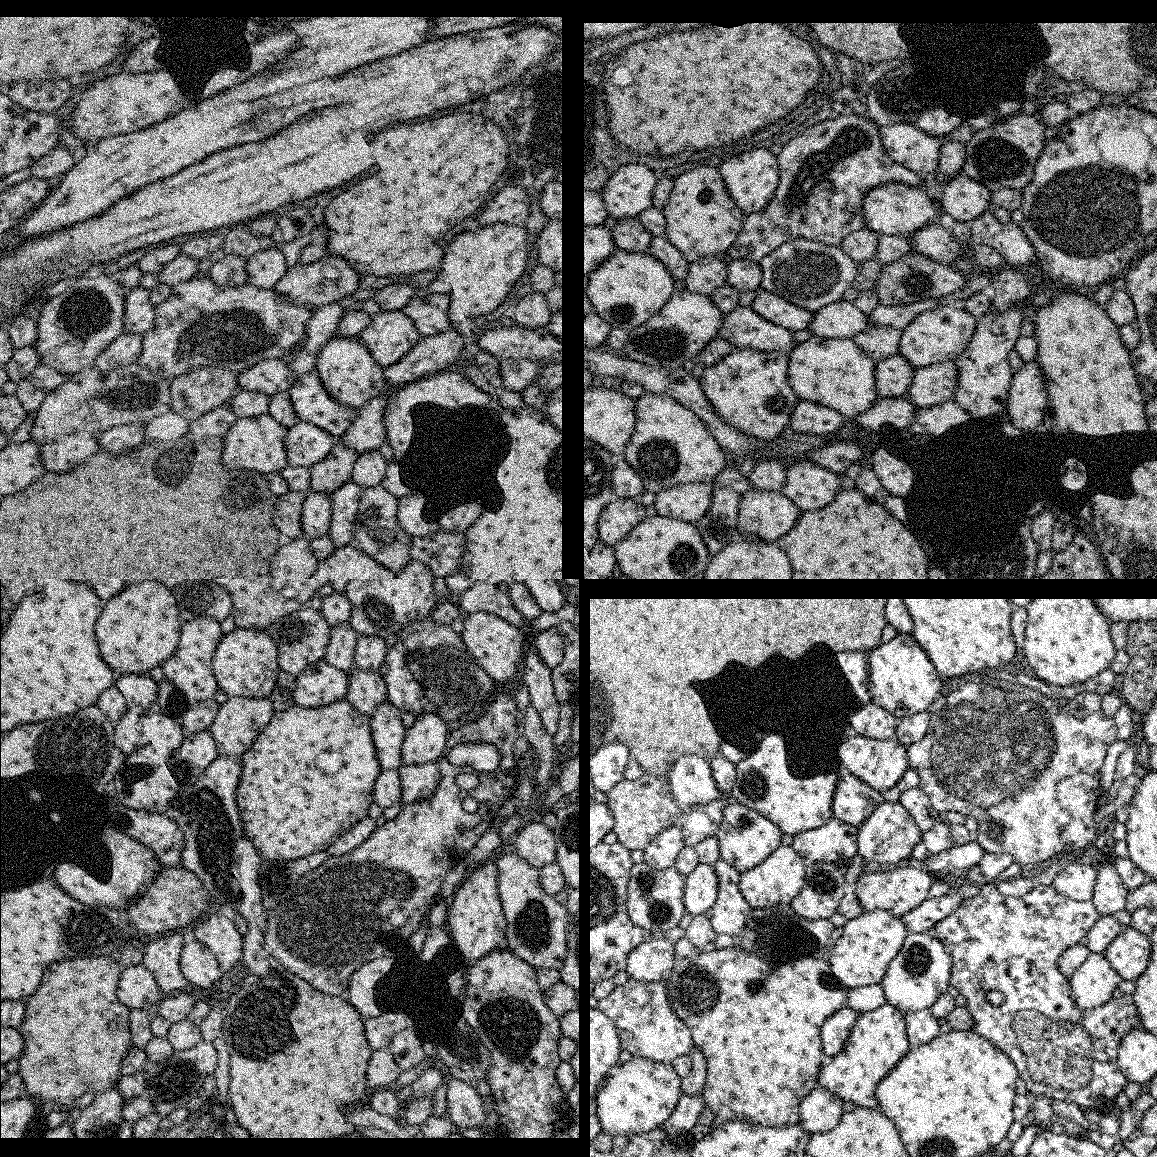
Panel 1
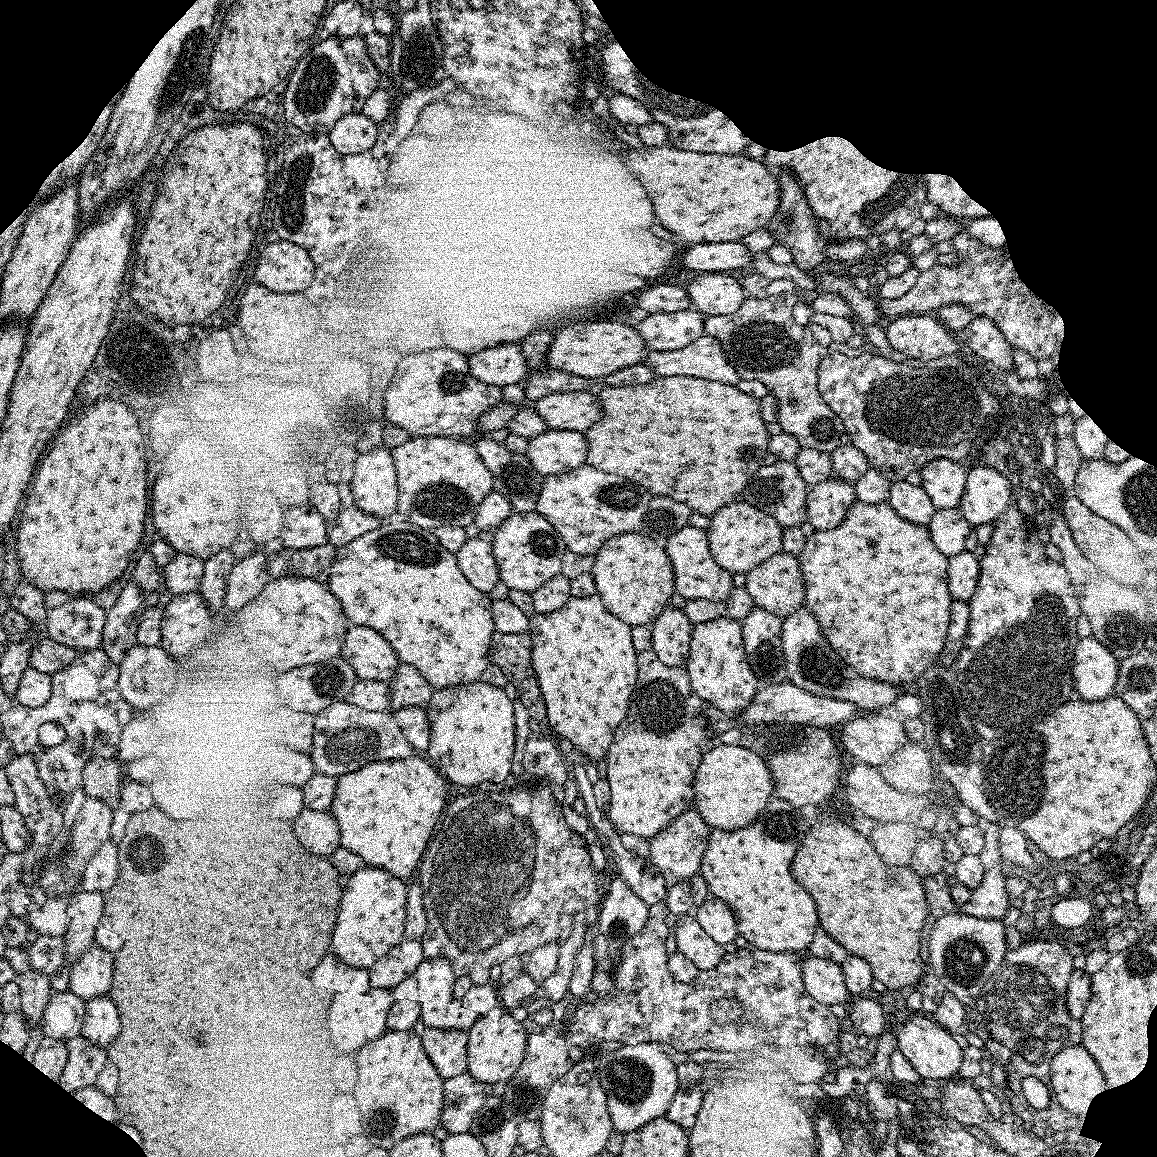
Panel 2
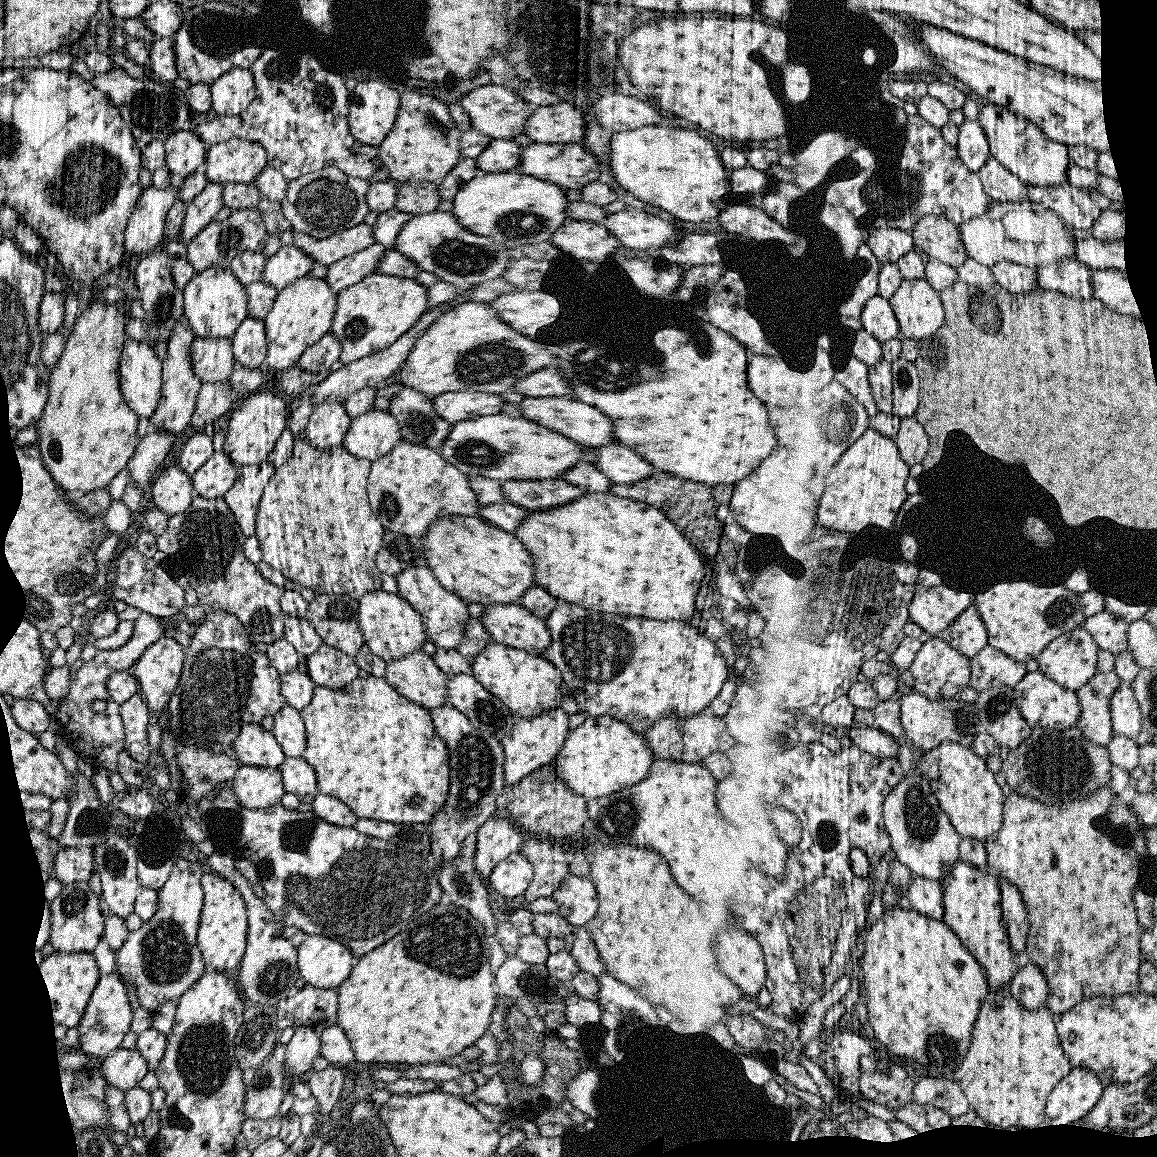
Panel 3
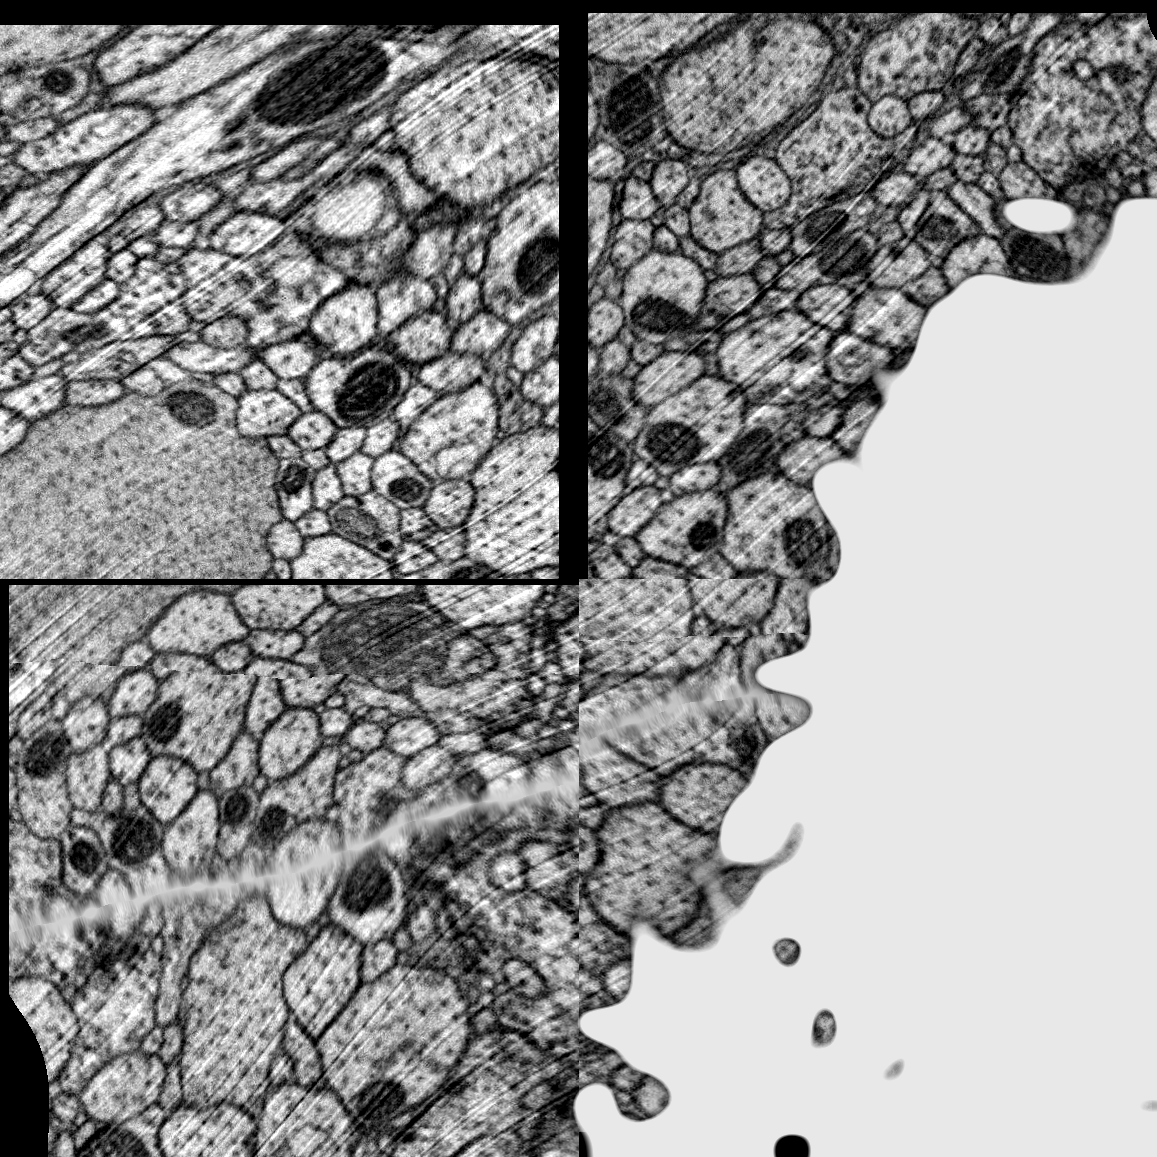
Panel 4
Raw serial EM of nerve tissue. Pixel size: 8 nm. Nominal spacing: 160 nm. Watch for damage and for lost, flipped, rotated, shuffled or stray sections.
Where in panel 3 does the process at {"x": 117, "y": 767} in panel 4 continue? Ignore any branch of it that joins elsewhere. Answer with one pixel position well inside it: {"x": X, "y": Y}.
{"x": 1108, "y": 633}

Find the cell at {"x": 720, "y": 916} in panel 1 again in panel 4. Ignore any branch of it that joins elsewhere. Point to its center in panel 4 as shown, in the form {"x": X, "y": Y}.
{"x": 136, "y": 844}

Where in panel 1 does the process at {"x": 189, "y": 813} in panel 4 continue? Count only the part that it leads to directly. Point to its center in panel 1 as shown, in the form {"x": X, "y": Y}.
{"x": 778, "y": 882}

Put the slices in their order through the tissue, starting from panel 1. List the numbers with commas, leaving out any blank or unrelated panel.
1, 3, 2, 4

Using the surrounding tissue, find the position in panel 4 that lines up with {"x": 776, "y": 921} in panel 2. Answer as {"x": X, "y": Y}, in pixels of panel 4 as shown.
{"x": 647, "y": 901}

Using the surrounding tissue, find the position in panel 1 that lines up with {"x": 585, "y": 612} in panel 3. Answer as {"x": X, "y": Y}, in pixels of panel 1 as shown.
{"x": 78, "y": 713}

